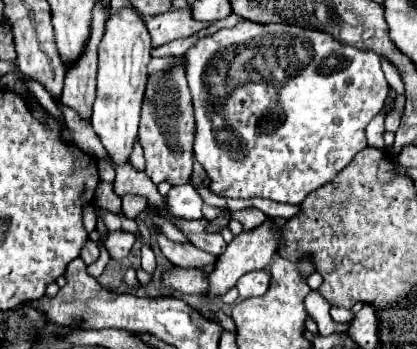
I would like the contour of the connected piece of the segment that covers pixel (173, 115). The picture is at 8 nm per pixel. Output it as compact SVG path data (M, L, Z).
M184 55L176 57L174 65L166 71L156 71L148 77L140 133L138 143L144 149L146 159L146 175L158 185L160 181L168 181L170 185L190 183L192 165L194 165L194 107L192 95L188 93L188 81L184 73Z

